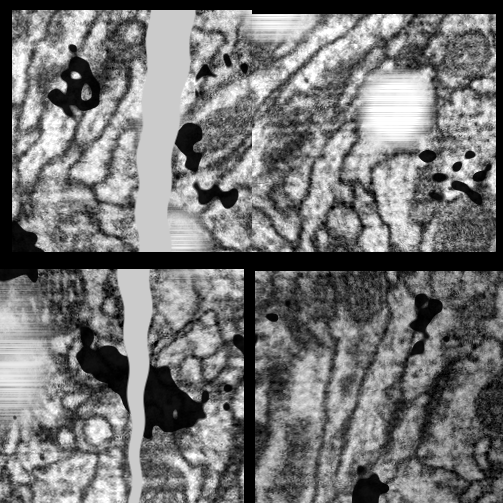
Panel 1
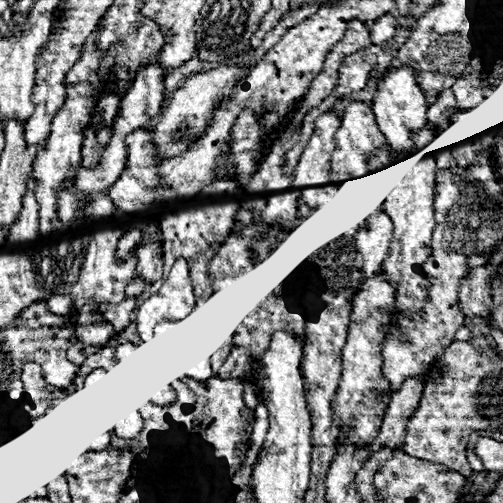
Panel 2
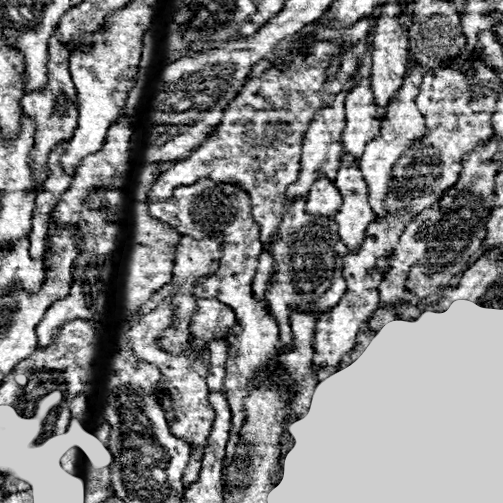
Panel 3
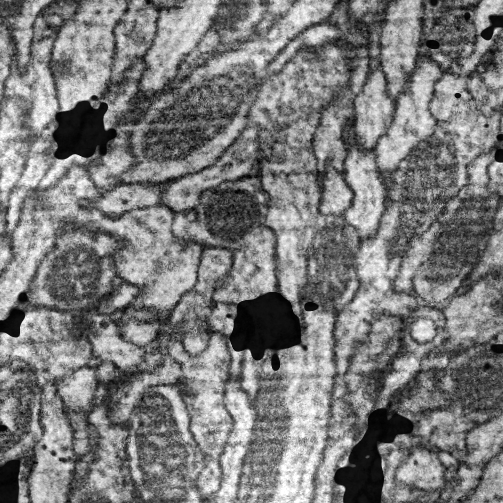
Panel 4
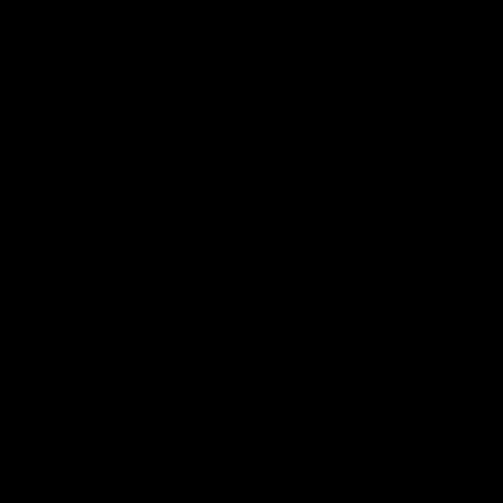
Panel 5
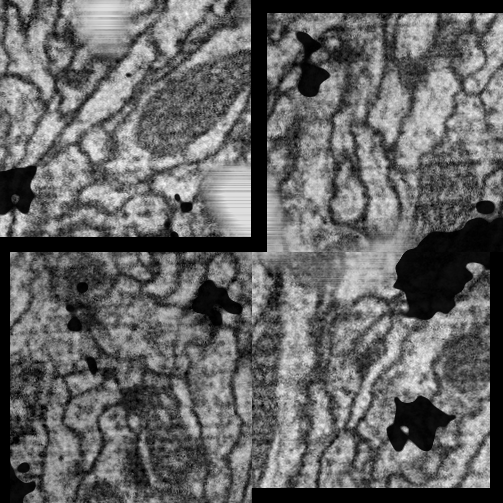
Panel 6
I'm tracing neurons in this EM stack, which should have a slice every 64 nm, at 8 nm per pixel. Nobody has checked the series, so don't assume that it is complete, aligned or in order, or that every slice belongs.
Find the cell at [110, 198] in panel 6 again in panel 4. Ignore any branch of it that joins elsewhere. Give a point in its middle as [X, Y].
[122, 199]

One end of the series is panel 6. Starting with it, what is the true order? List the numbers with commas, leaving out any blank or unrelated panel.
6, 4, 3, 1, 2

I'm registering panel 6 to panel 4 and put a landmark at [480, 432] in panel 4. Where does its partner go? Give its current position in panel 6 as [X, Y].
[466, 417]

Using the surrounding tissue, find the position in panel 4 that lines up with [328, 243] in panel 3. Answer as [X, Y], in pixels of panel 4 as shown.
[344, 246]

